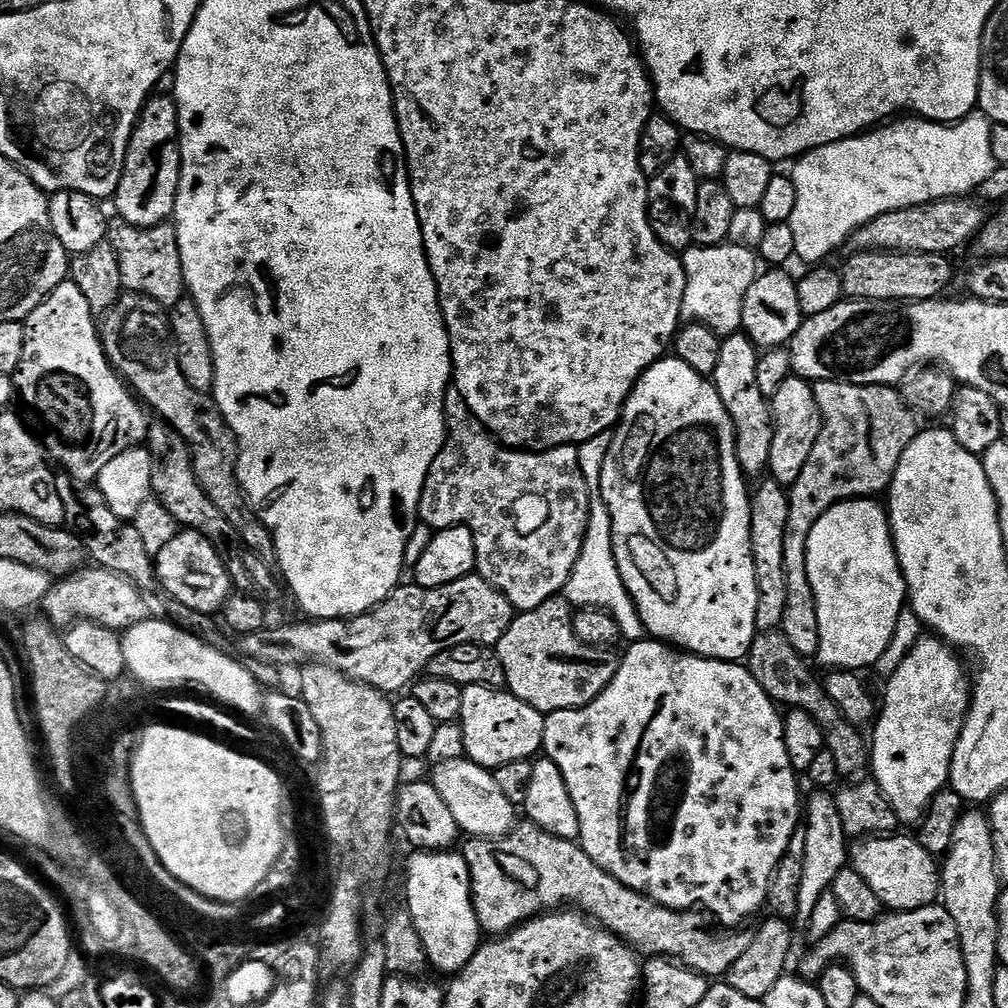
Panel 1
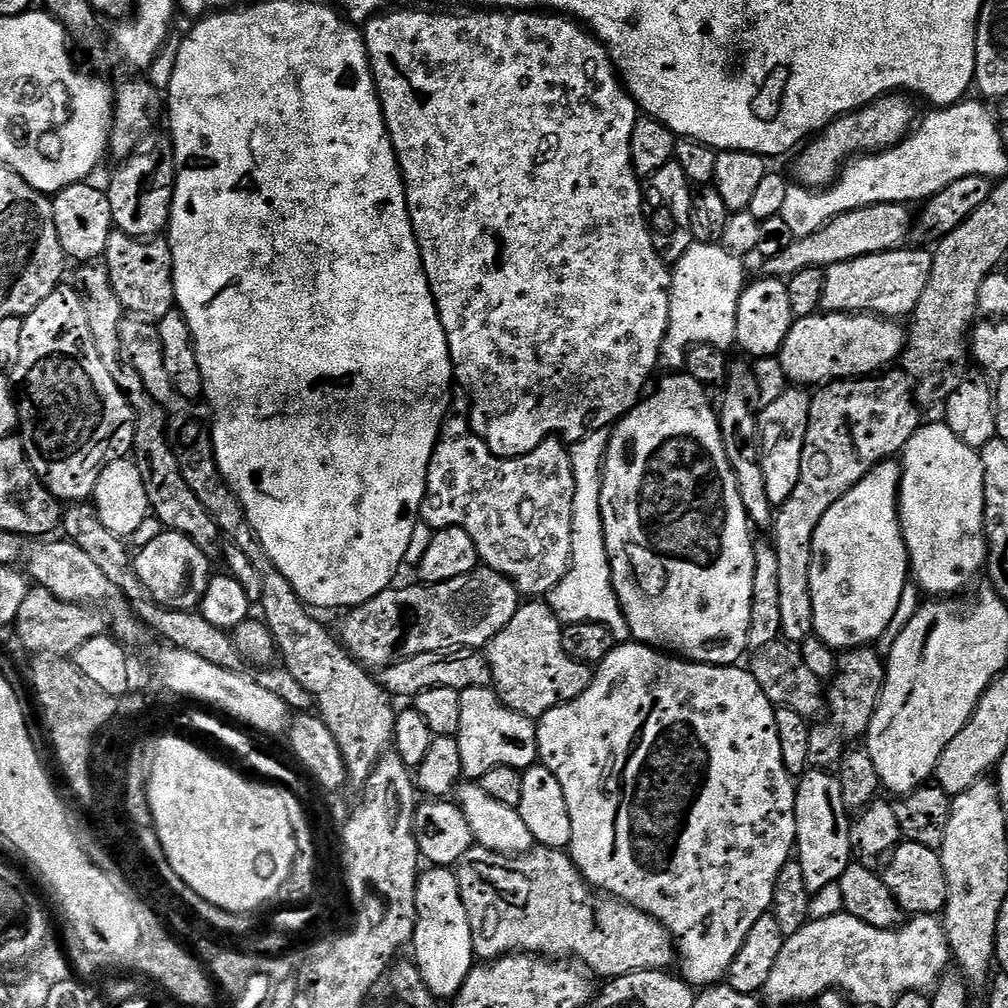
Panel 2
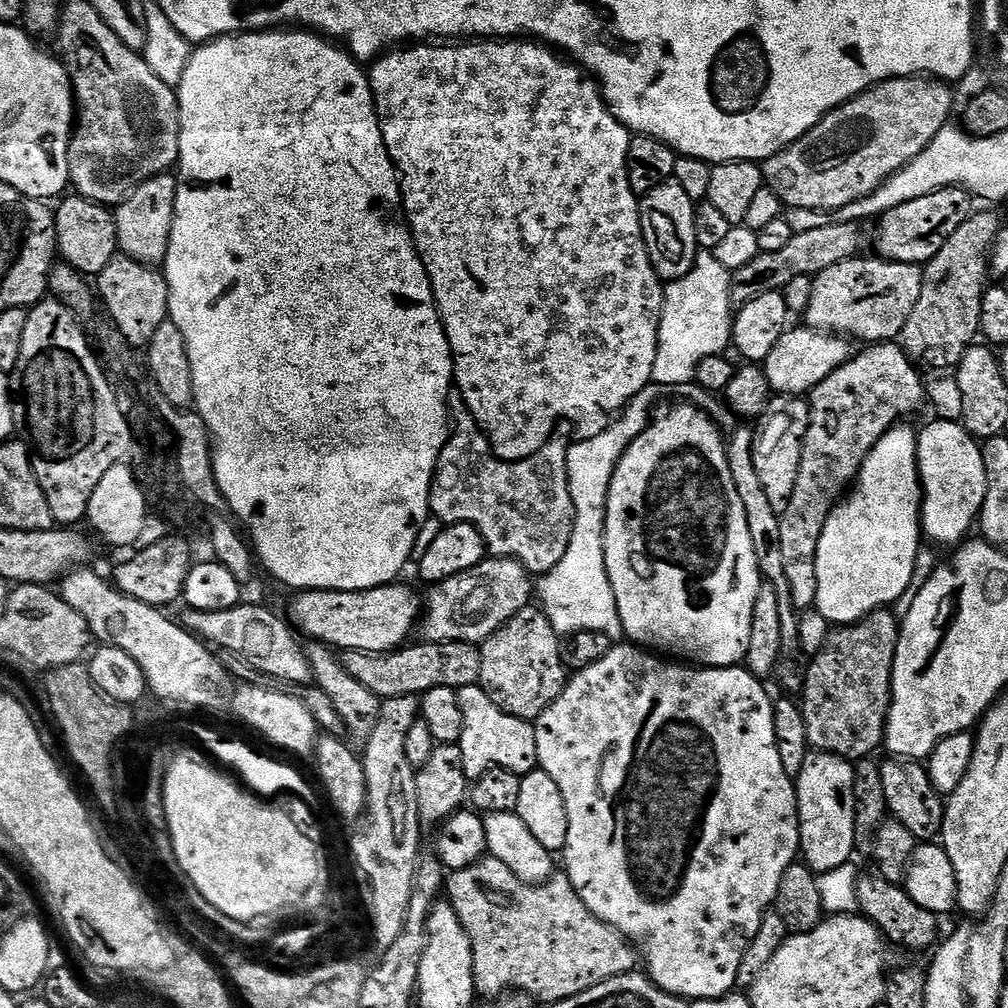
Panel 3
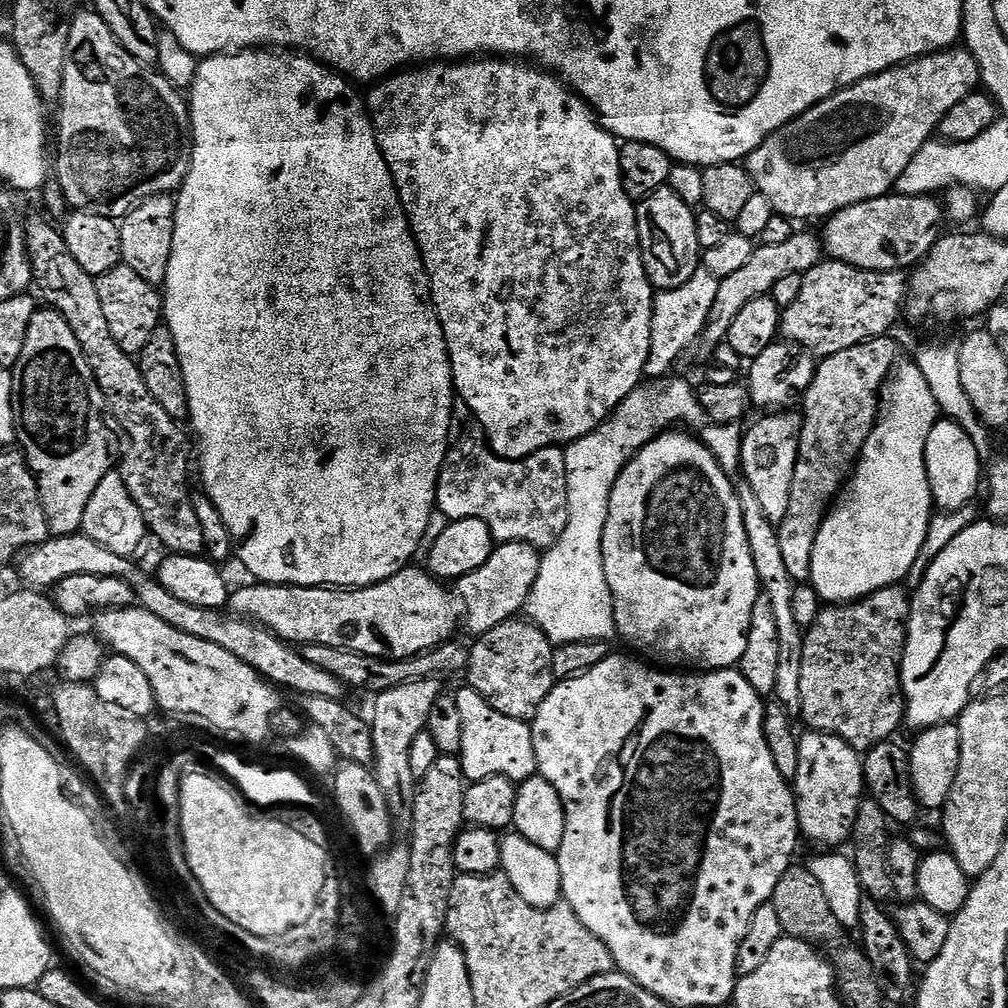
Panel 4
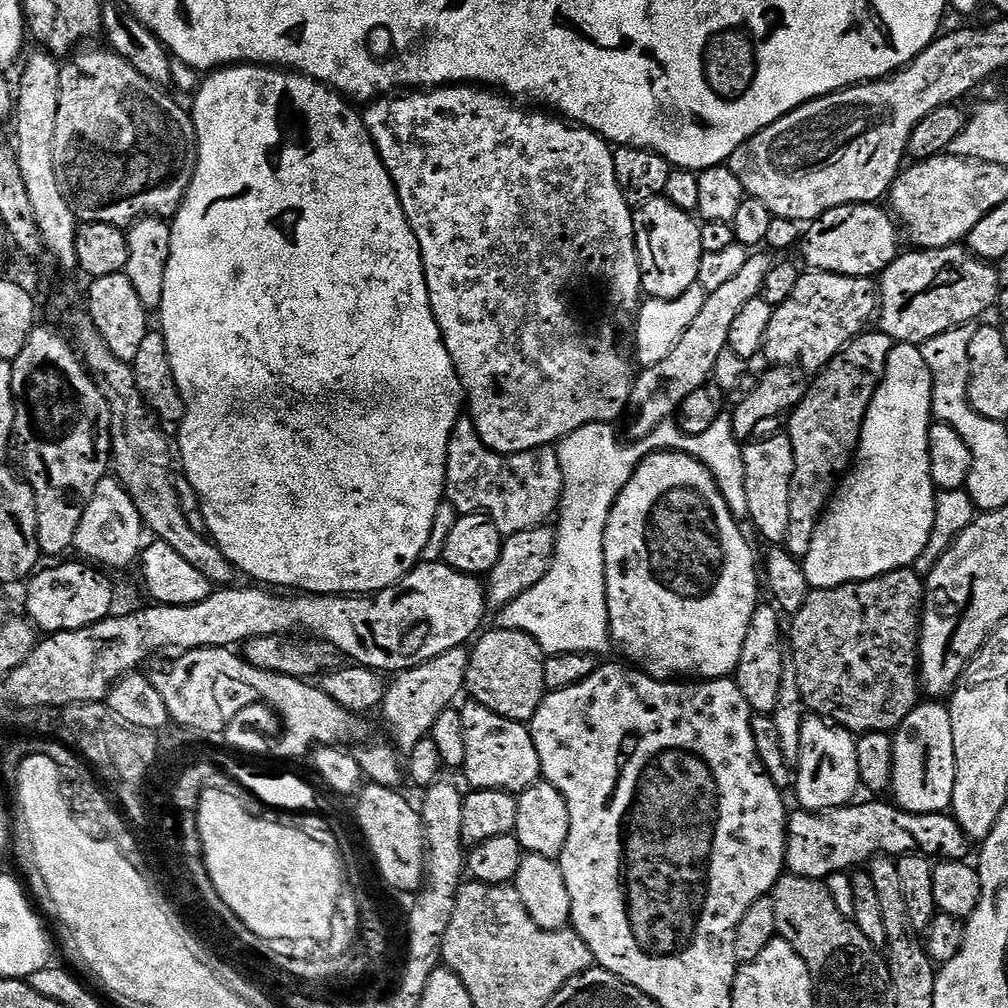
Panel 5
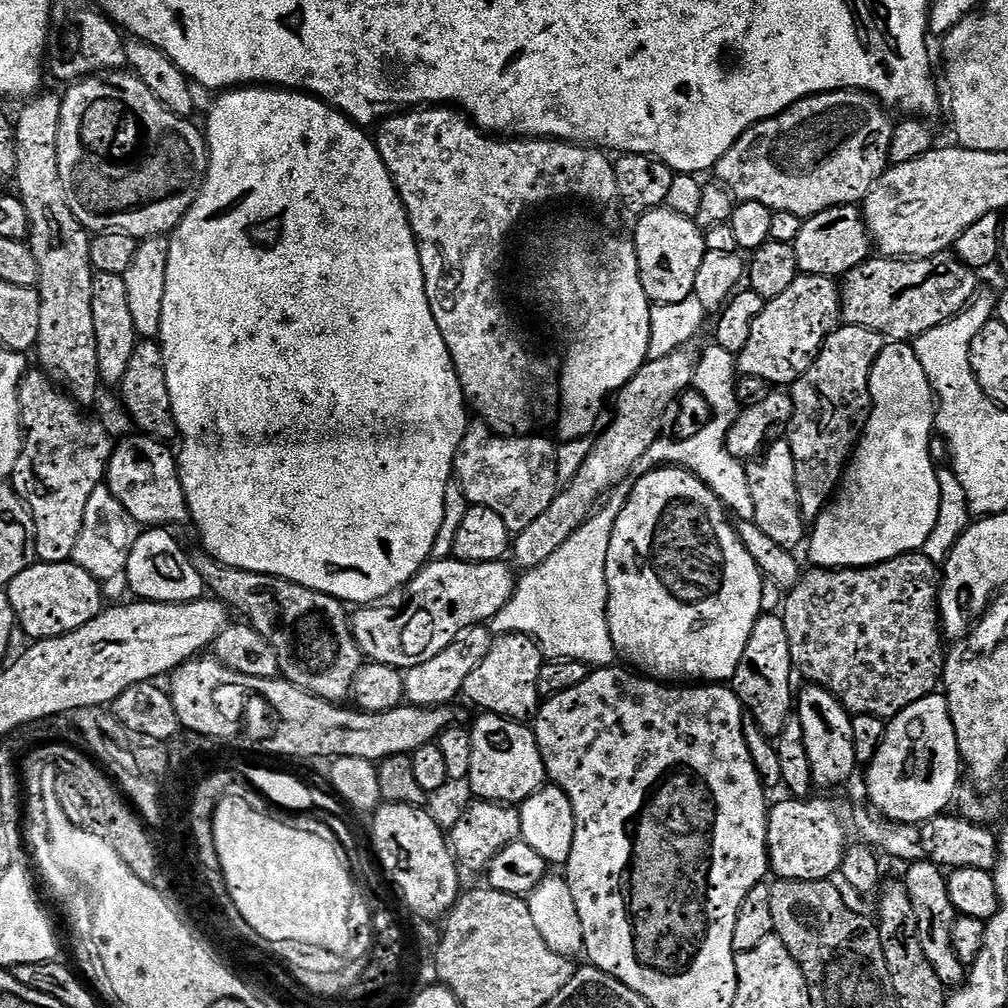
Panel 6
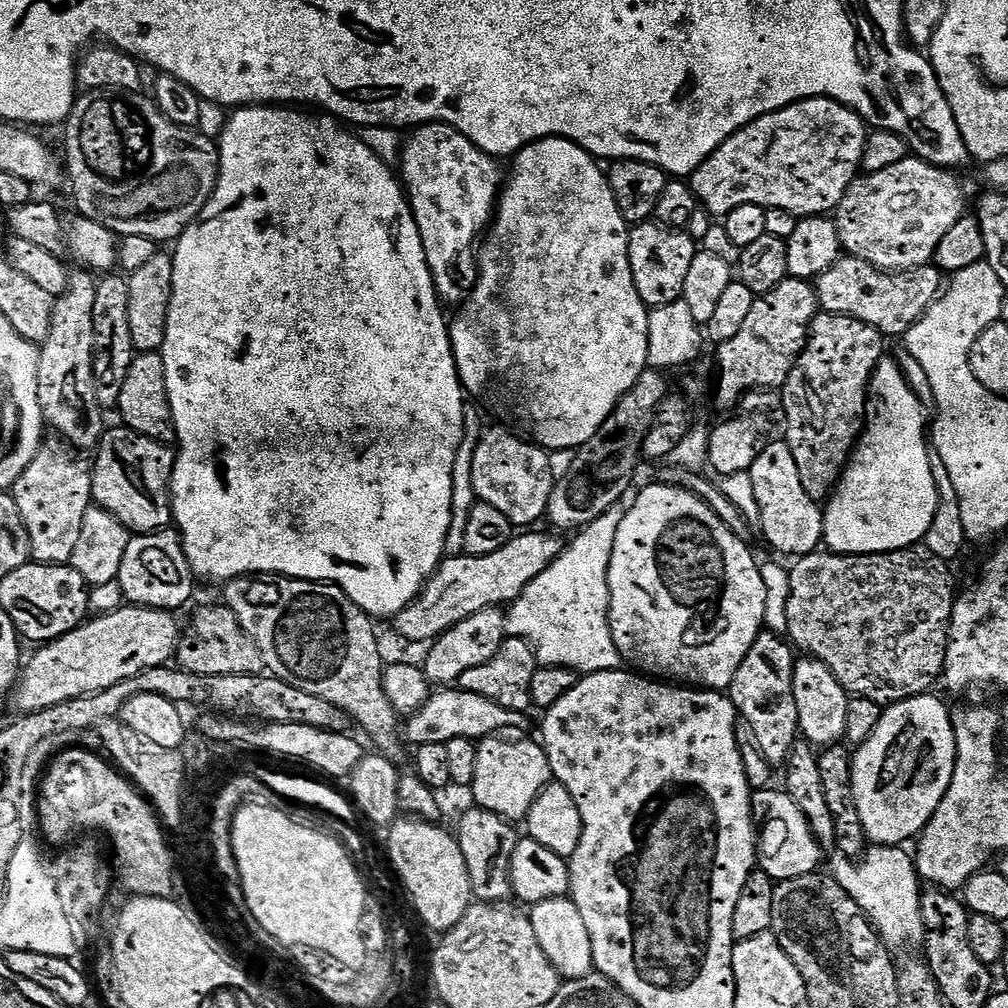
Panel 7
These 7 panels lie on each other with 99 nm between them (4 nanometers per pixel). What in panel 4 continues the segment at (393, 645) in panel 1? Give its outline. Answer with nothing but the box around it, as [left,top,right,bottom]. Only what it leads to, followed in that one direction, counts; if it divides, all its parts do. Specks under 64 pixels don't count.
[454,544,541,637]

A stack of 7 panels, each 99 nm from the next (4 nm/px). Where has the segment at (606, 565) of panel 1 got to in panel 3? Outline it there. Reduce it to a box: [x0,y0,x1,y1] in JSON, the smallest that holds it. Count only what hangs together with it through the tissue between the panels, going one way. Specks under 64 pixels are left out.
[538,386,661,642]

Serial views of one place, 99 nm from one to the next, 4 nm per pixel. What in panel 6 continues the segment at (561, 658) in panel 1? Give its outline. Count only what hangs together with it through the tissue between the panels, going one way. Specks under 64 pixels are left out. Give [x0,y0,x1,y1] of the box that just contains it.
[463,632,545,722]

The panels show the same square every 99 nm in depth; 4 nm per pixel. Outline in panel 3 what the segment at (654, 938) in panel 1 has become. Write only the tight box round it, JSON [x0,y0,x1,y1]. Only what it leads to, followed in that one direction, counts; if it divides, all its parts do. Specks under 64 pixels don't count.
[446,858,637,1006]

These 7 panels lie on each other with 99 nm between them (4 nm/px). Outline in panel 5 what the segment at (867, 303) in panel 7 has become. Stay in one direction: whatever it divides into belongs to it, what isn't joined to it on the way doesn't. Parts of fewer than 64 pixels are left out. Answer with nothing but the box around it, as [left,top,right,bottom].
[878,243,1002,346]

